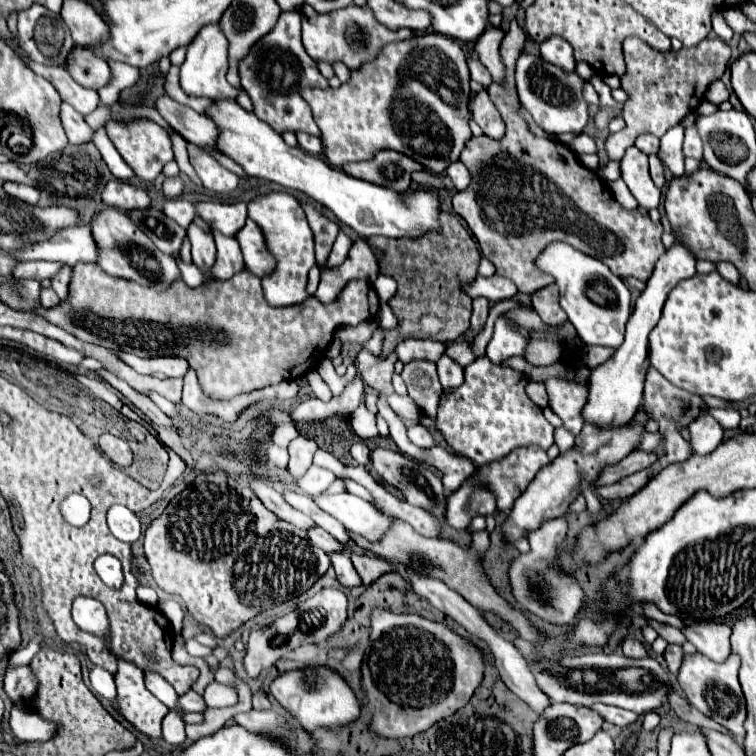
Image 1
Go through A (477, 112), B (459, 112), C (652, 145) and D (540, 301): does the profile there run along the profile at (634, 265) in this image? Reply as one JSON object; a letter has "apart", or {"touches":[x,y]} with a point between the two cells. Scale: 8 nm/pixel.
{"A":{"touches":[499,114]},"B":{"touches":[463,147]},"C":"apart","D":{"touches":[542,287]}}

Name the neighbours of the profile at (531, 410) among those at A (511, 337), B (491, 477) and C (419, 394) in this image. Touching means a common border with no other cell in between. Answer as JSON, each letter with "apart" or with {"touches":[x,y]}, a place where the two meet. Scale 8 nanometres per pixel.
{"A":{"touches":[491,361]},"B":{"touches":[513,451]},"C":{"touches":[438,403]}}

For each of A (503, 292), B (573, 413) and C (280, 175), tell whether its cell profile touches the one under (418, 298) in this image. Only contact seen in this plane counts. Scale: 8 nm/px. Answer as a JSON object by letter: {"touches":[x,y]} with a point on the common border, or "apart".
{"A":{"touches":[468,284]},"B":"apart","C":{"touches":[401,237]}}

